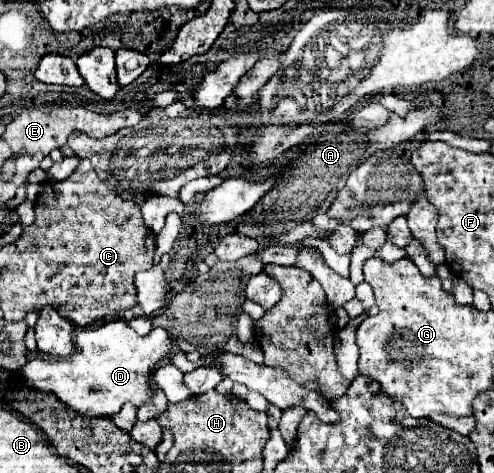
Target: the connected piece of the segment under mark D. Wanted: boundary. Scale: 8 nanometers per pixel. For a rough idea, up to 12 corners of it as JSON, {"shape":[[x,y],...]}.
{"shape":[[84,328],[18,372],[84,416],[138,404],[172,354],[164,328]]}

